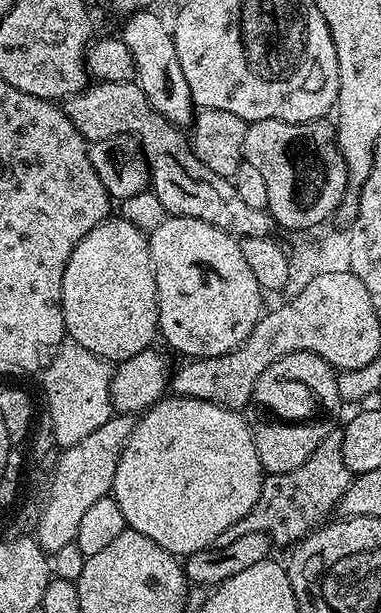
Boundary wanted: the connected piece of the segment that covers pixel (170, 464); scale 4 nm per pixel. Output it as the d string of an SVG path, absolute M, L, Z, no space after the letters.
M185 395L163 397L153 407L141 412L140 418L135 422L132 433L124 445L120 461L116 465L116 477L112 488L112 498L120 505L120 513L124 513L129 530L144 533L144 537L152 537L152 541L156 541L156 545L160 545L168 553L187 557L197 551L213 548L217 544L220 533L224 533L224 529L228 529L228 525L236 525L236 521L240 521L240 517L244 517L254 508L260 497L264 472L260 465L260 457L256 453L249 422L243 416L241 419L238 415L241 414L237 410L221 407L207 399L187 399Z

